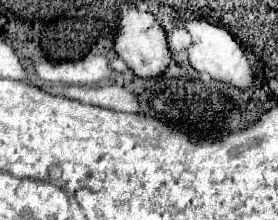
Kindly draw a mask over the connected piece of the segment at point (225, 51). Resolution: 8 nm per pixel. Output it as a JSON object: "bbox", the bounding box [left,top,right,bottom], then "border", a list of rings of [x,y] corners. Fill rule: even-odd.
{"bbox":[185,21,253,91],"border":[[[185,21],[185,29],[191,33],[191,39],[193,39],[187,53],[195,71],[207,73],[211,79],[221,81],[239,91],[245,91],[253,85],[253,69],[249,67],[249,61],[245,59],[243,49],[237,45],[237,41],[231,37],[229,31],[205,21]]]}

